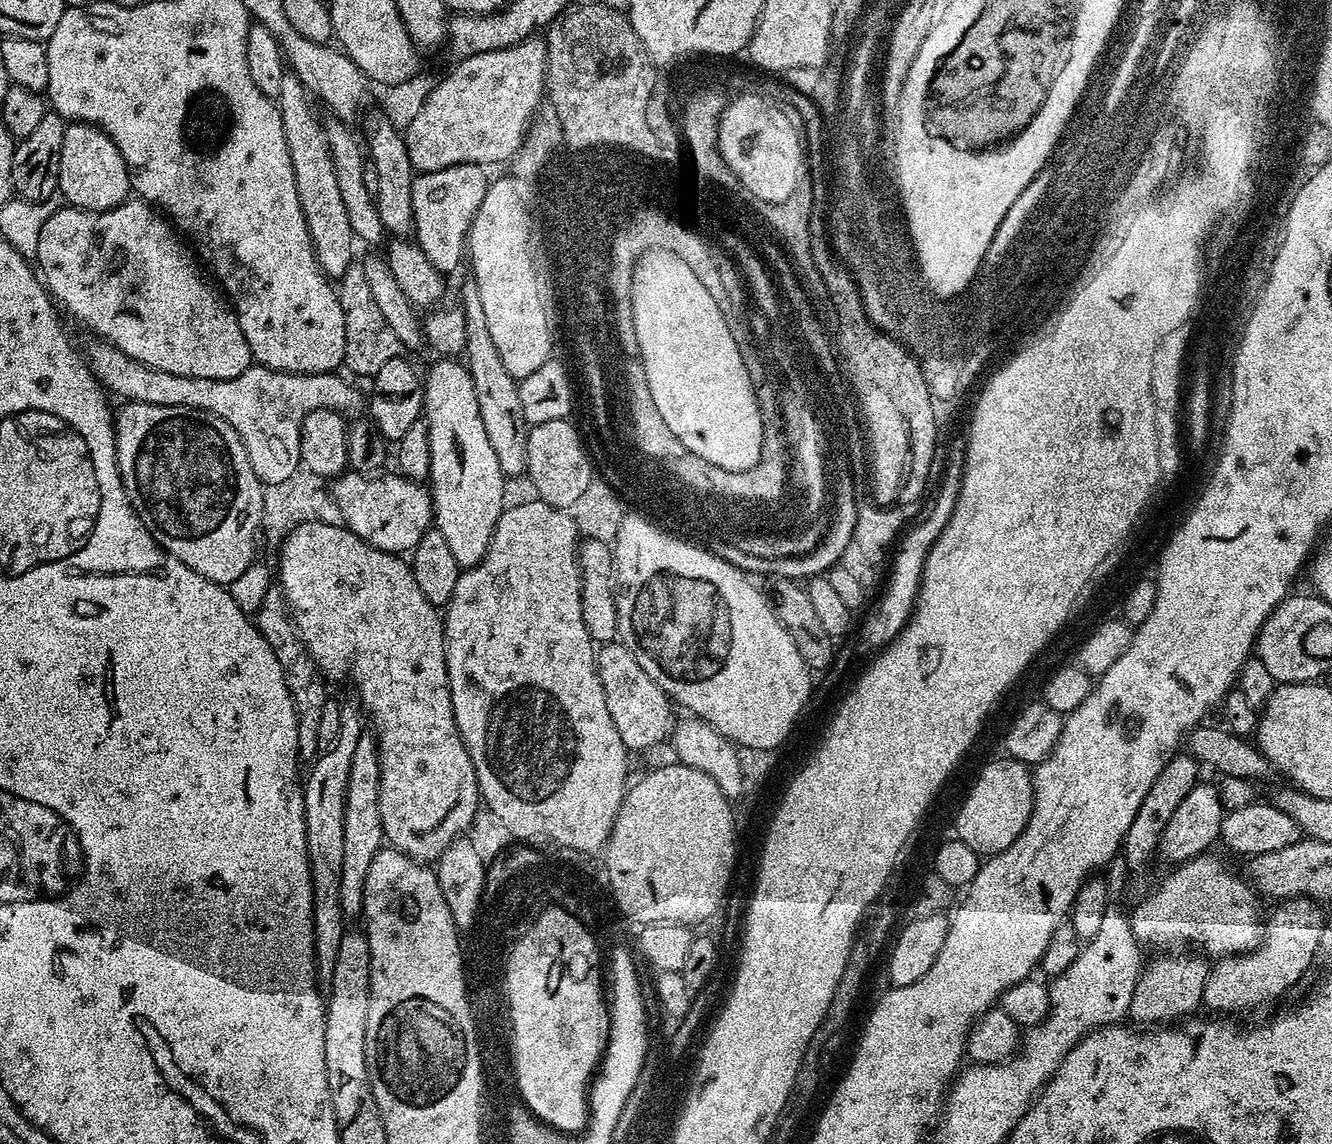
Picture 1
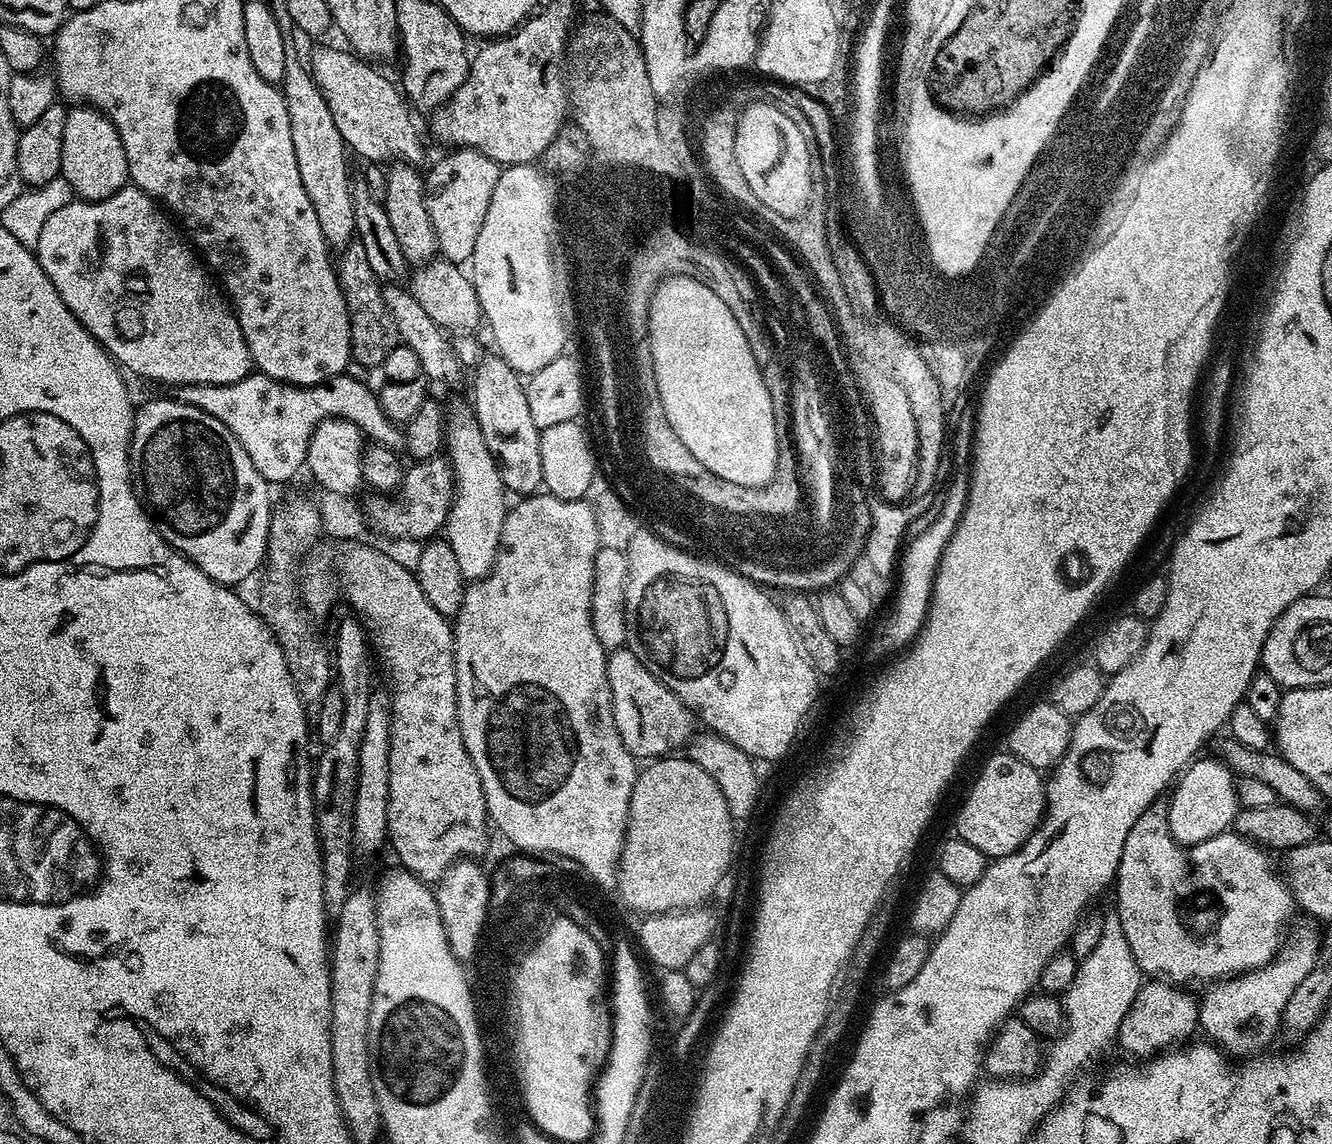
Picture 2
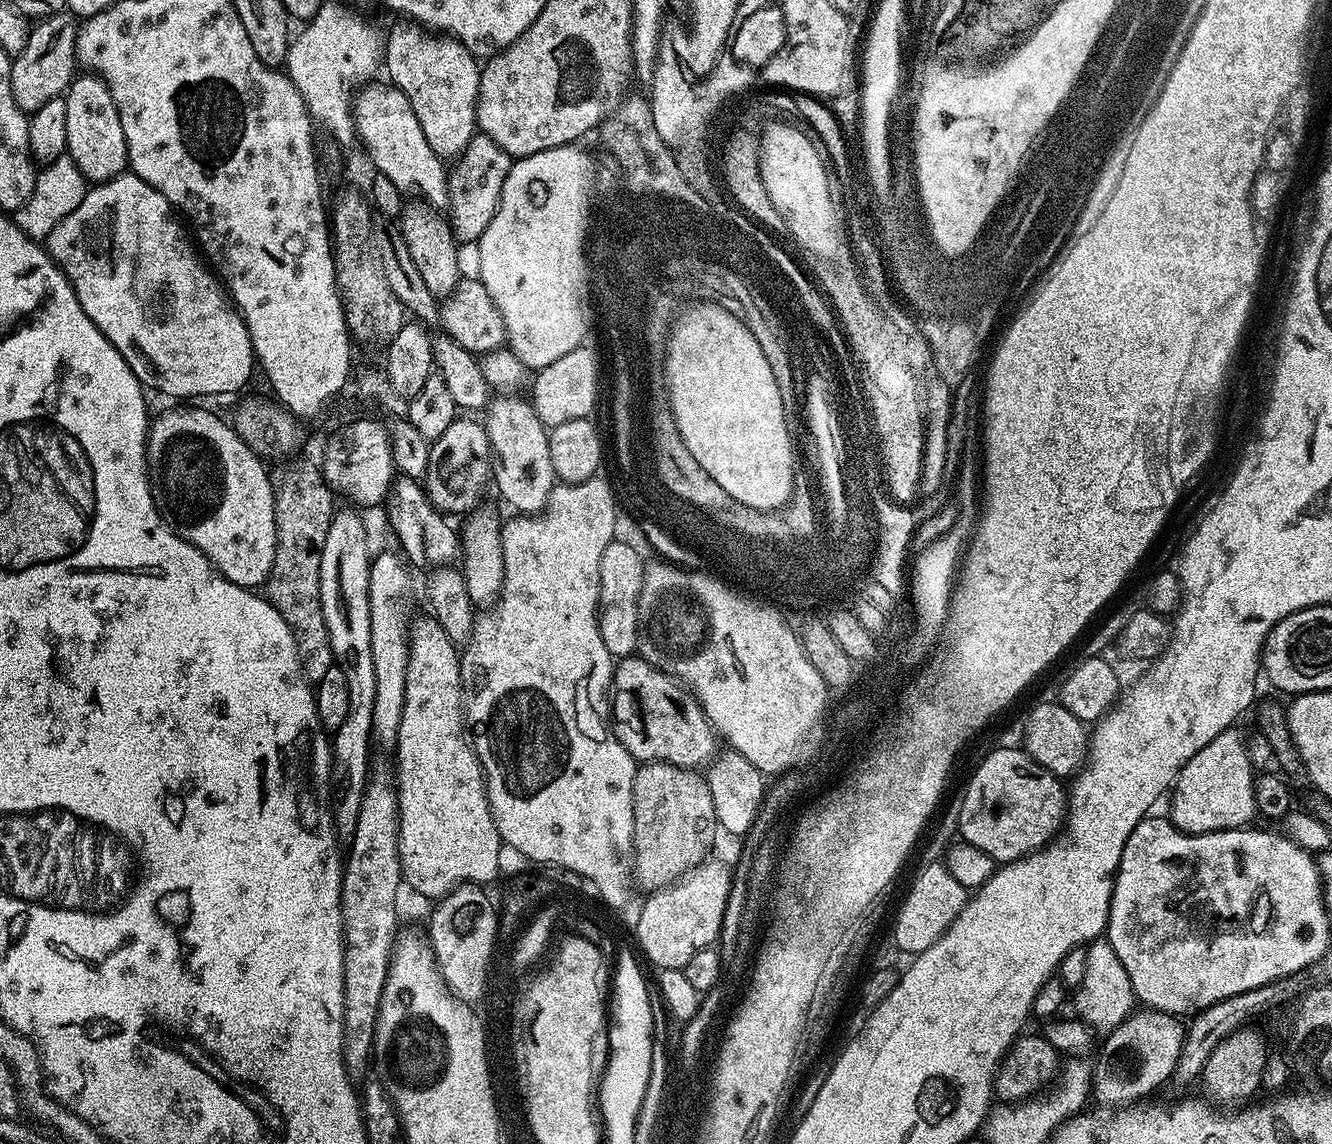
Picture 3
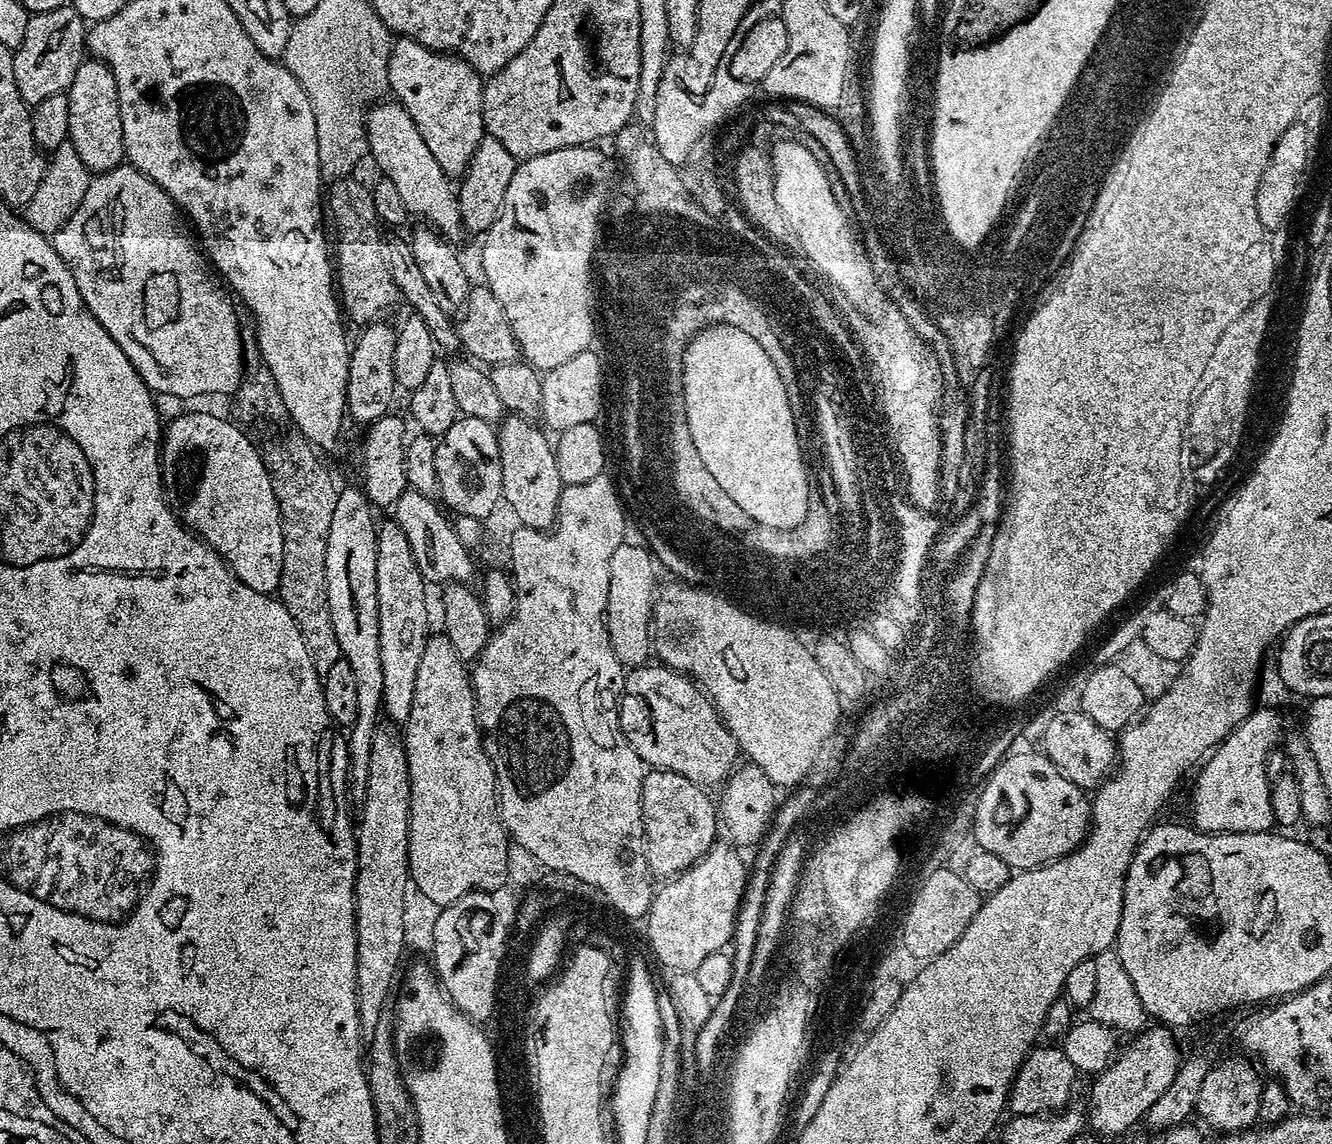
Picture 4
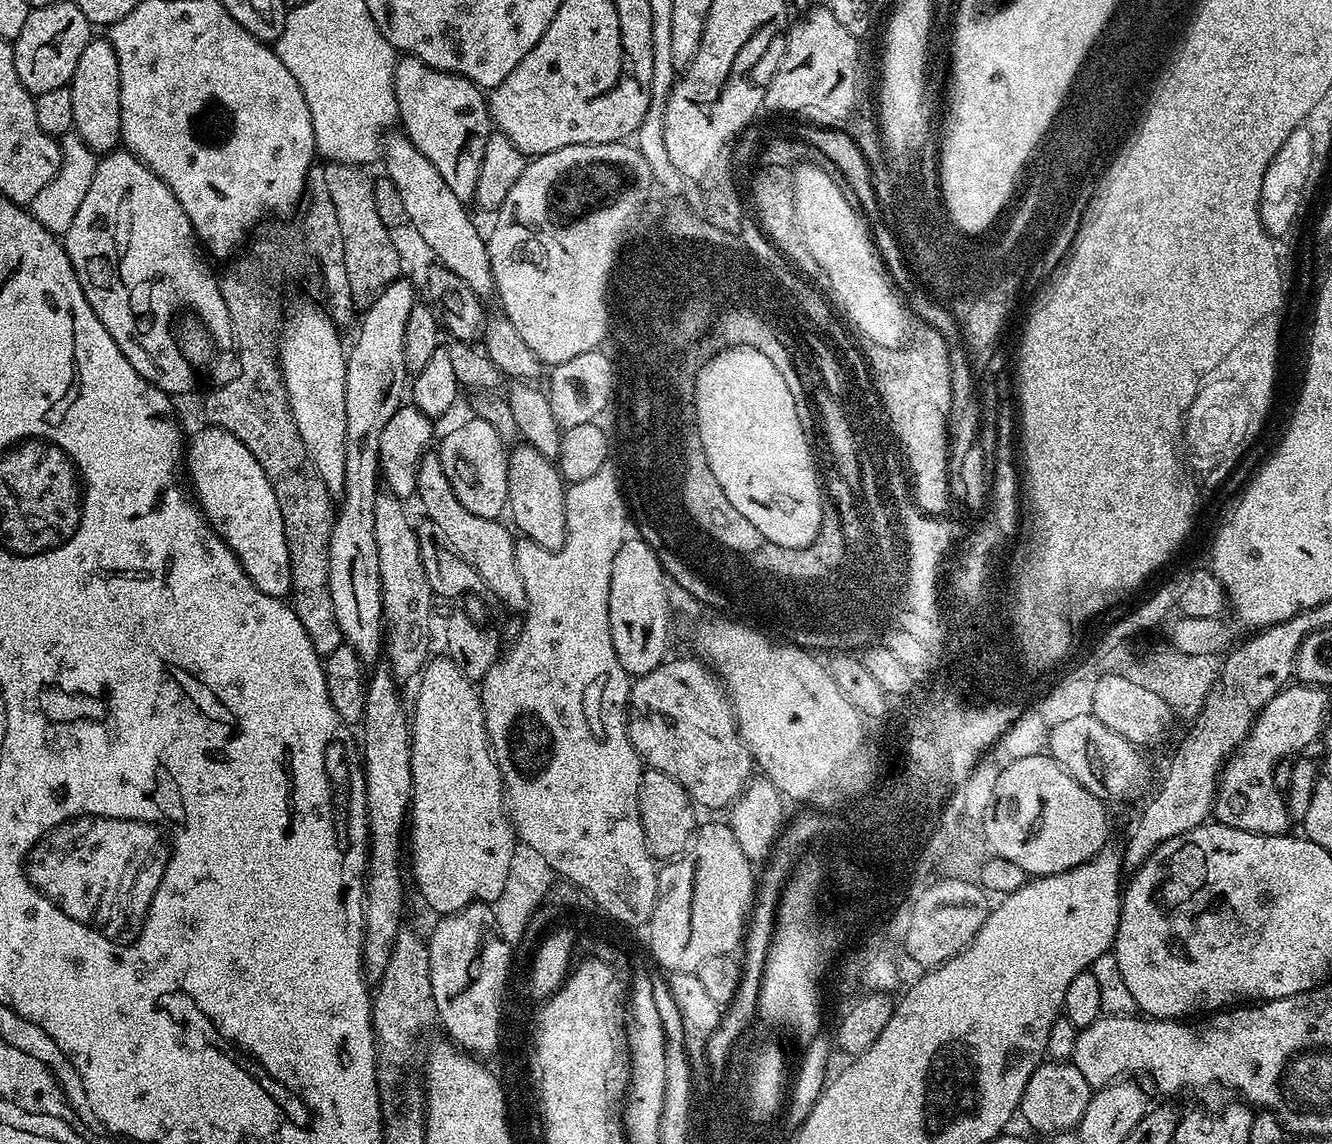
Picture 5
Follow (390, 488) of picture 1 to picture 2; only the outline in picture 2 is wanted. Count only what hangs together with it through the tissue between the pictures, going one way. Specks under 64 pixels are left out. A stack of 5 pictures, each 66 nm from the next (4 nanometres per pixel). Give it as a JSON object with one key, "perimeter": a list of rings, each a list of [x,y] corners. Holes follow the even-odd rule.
{"perimeter":[[[408,468],[403,473],[398,494],[393,496],[372,494],[368,505],[363,505],[362,512],[367,523],[373,529],[376,527],[377,533],[383,534],[385,537],[424,542],[435,537],[443,529],[453,488],[451,477],[440,473],[440,468],[420,468],[420,472],[413,472],[411,468]]]}

